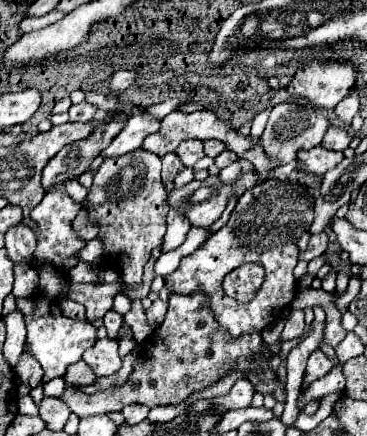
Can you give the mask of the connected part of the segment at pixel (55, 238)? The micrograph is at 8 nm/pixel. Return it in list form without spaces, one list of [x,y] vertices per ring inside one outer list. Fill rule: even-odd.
[[[55,186],[51,188],[43,200],[31,210],[31,218],[39,224],[39,234],[37,234],[37,252],[35,252],[35,264],[43,264],[43,262],[51,262],[55,264],[55,268],[65,276],[69,272],[71,266],[75,266],[79,260],[75,258],[77,250],[83,248],[83,240],[77,238],[77,234],[71,228],[73,218],[77,216],[77,212],[81,210],[81,204],[73,202],[67,192],[65,186]]]

